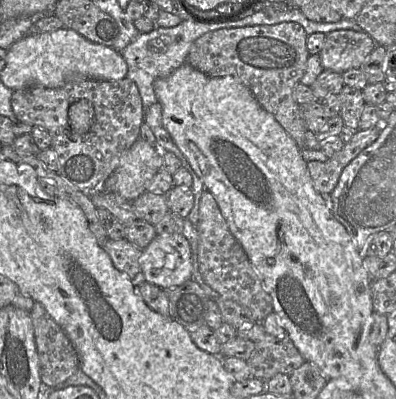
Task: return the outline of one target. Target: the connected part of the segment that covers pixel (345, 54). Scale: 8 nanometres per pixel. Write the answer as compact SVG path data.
M335 30L326 34L324 47L319 53L323 69L344 73L361 68L377 43L365 31Z

